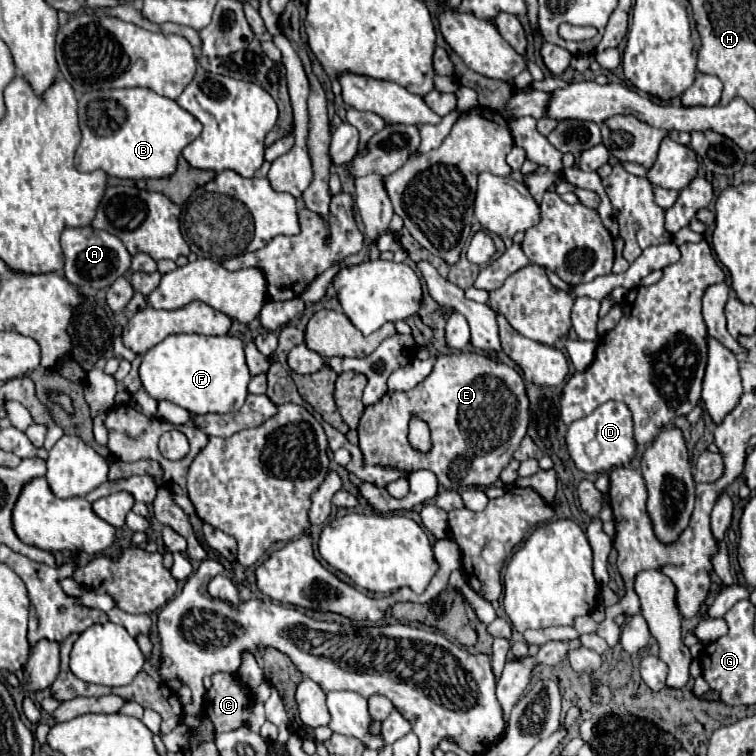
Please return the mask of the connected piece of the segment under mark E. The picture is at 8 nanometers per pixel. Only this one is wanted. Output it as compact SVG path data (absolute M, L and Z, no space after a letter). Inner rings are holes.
M455 353L455 355L439 355L433 371L427 379L415 385L409 391L387 391L379 403L369 405L363 411L359 421L359 449L363 453L363 461L367 465L395 467L401 471L419 471L427 469L437 475L437 481L445 489L459 487L489 487L499 479L501 469L511 461L515 449L527 433L529 425L529 399L525 393L523 377L503 363L497 363L479 353ZM417 417L429 425L431 431L431 451L421 453L413 449L407 441L409 421Z

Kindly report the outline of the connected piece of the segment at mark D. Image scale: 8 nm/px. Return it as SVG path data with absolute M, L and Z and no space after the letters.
M607 401L591 415L571 423L567 431L567 451L575 461L575 467L585 473L607 473L613 467L629 465L637 453L629 407L619 401Z

